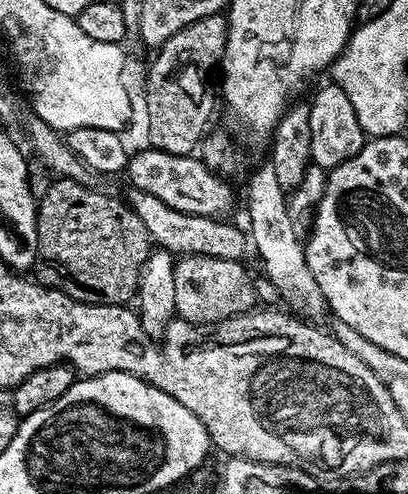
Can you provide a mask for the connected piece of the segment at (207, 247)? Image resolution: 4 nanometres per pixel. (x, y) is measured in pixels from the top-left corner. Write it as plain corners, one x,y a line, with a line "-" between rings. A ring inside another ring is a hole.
136,187
129,189
128,203
132,211
140,214
144,222
144,230
148,230
151,241
159,249
171,254
184,256
211,256
225,260
245,261
246,248
248,252
248,236
234,224
225,224
227,221
212,216
197,216
184,214
180,210
172,210
168,202
160,202
153,194
144,194

